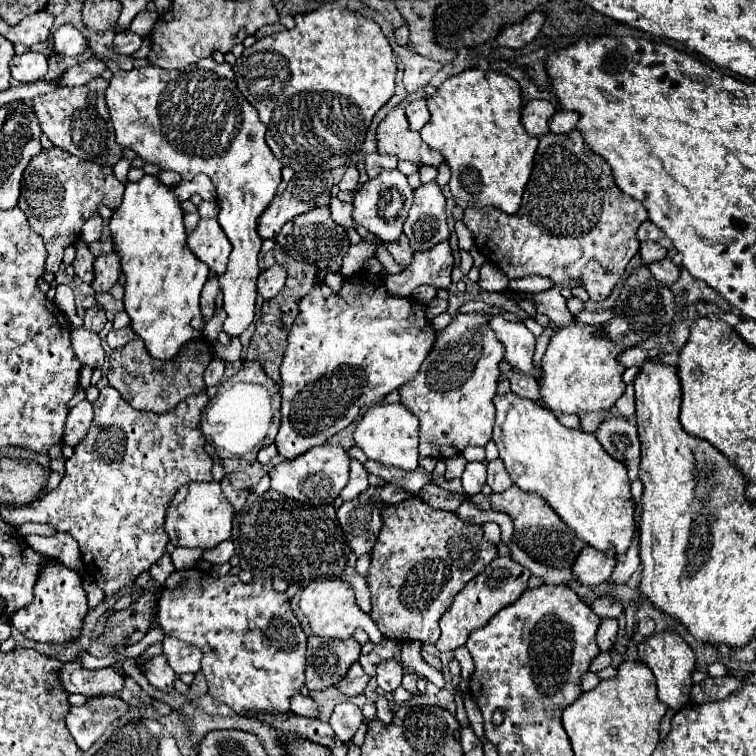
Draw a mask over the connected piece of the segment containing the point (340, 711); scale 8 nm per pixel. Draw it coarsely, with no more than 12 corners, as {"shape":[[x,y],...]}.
{"shape":[[351,702],[331,714],[331,728],[347,742],[359,730],[363,714]]}

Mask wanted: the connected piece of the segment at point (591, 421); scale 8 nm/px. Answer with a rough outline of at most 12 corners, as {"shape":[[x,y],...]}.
{"shape":[[609,412],[579,414],[581,430],[597,430]]}

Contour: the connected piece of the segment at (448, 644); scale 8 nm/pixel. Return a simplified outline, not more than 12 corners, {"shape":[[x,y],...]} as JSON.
{"shape":[[495,558],[443,614],[439,652],[463,646],[525,590],[529,570]]}

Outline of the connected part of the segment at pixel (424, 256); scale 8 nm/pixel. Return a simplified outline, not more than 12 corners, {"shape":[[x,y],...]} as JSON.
{"shape":[[449,242],[415,254],[401,274],[385,278],[387,292],[411,296],[429,284],[451,286]]}

